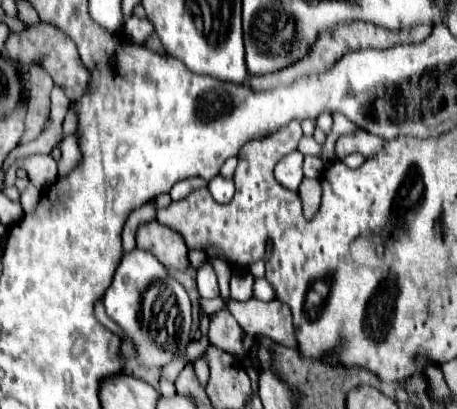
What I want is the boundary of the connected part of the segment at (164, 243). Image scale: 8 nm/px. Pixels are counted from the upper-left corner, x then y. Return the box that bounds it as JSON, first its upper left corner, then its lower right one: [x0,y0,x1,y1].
[136,219,190,271]

